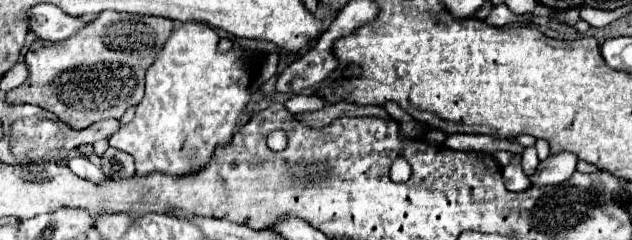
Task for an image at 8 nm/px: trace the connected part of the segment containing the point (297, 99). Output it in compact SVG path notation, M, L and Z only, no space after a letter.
M293 95L289 101L285 101L285 107L291 109L291 113L305 113L305 111L317 111L327 107L329 103L323 97L317 95Z

